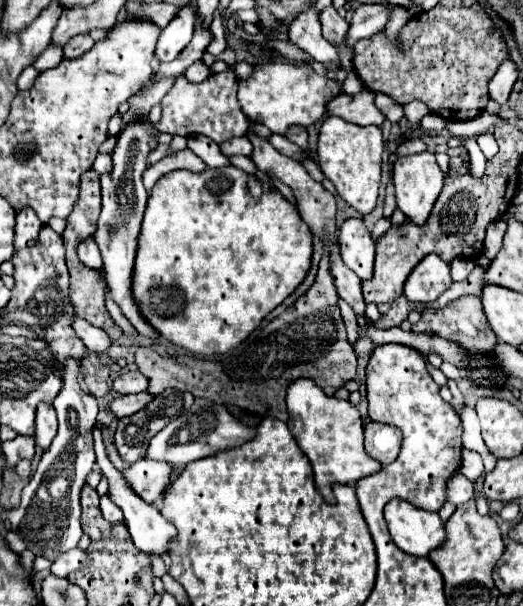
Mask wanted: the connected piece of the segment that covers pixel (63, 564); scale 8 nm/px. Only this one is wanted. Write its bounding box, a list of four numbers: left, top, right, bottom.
[51,547,89,578]

